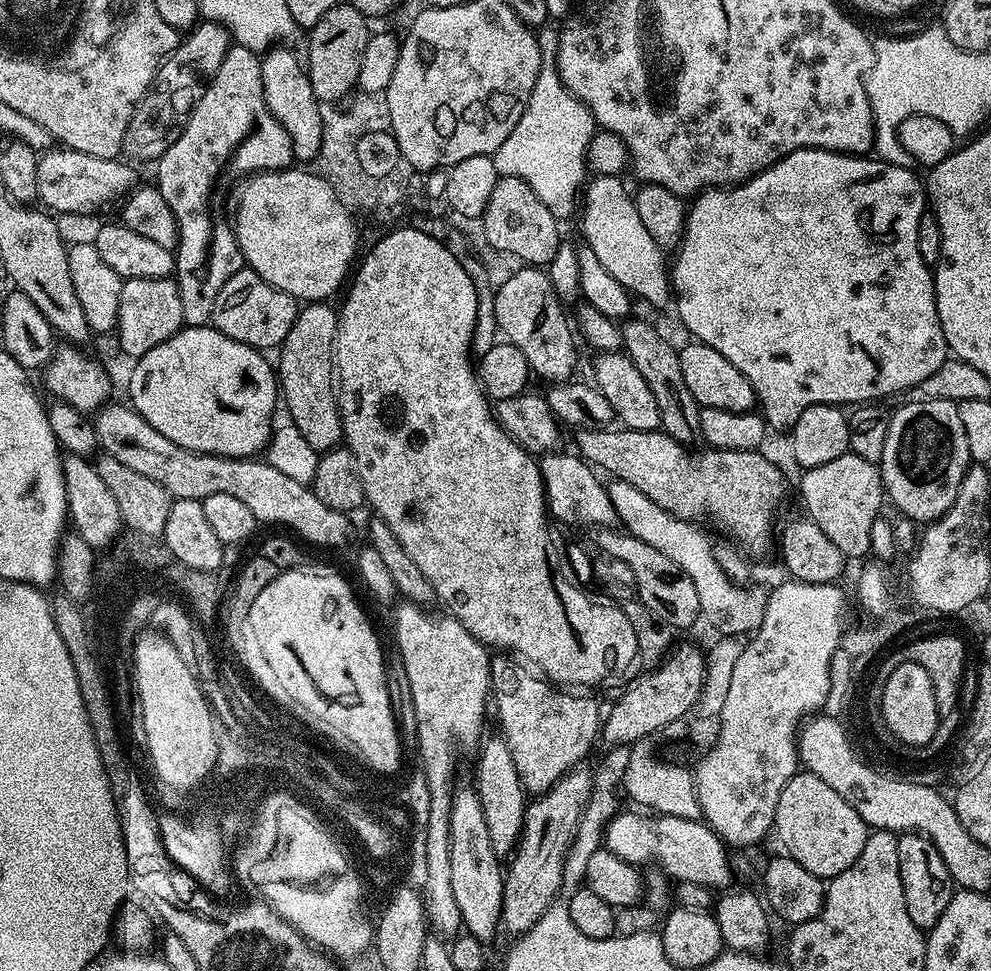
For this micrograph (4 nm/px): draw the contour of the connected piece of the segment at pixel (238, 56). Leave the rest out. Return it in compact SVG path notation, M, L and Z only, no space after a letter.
M233 46L229 48L226 58L222 58L222 66L214 74L214 78L207 81L206 87L210 94L206 102L202 102L202 108L196 108L191 118L186 122L182 134L155 161L156 180L154 187L166 198L166 206L176 219L180 240L174 249L176 257L176 270L174 279L178 286L178 294L182 298L182 318L185 325L190 328L205 327L211 321L214 302L218 298L218 290L238 274L238 270L245 267L244 255L235 238L228 240L212 240L212 224L208 214L208 199L212 196L212 187L220 176L223 168L228 168L230 161L224 156L200 156L200 146L208 138L206 118L202 122L200 114L206 112L208 106L208 118L216 120L216 108L220 106L220 100L224 100L222 106L232 106L232 98L238 96L238 90L262 90L262 70L260 69L261 57L248 48Z

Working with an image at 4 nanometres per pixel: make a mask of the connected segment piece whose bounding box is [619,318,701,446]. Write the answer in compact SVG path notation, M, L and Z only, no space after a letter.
M625 319L619 325L623 351L632 359L634 366L638 366L638 374L646 378L646 386L650 386L650 394L654 394L654 402L658 402L660 428L682 445L695 445L692 443L700 440L701 407L682 379L682 362L677 345L672 345L654 325L632 319Z

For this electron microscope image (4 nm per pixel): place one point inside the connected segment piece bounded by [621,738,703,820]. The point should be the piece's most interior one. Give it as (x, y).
(670, 790)

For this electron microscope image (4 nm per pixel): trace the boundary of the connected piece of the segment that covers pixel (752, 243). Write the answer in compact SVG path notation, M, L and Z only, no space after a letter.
M803 148L802 150L794 150L790 154L786 154L781 160L774 162L770 167L766 170L762 170L758 175L751 176L751 178L744 181L742 184L706 188L691 201L684 222L684 236L680 239L680 247L675 249L674 252L676 261L671 261L670 264L670 283L674 293L674 304L676 300L676 312L680 315L680 320L684 323L685 330L692 335L689 337L695 338L699 343L705 344L706 346L716 348L718 354L722 354L722 358L726 358L726 362L734 362L736 369L742 370L742 374L746 374L746 382L750 382L750 386L754 390L759 411L762 413L763 423L767 425L769 429L772 427L791 430L794 426L794 422L798 422L798 414L802 414L802 410L806 410L812 404L834 404L840 406L845 403L843 400L856 400L852 402L883 401L885 398L894 395L896 391L904 391L930 378L936 370L943 366L945 360L949 359L950 349L946 342L946 338L942 334L942 326L938 322L934 272L927 262L923 260L918 248L918 224L919 220L926 214L926 188L922 183L921 177L919 180L919 178L911 172L912 170L911 167L903 164L887 164L886 161L879 158L873 158L868 154L850 156L846 152L831 152L825 148Z

